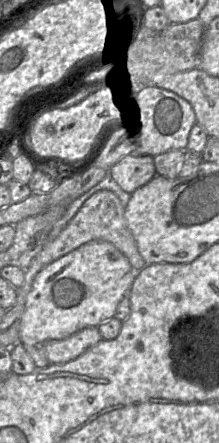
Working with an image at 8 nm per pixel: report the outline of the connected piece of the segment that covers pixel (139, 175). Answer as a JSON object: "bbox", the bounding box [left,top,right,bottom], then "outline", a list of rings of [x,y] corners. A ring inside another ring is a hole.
{"bbox":[108,155,156,194],"outline":[[[128,155],[115,163],[108,174],[122,190],[131,194],[156,175],[154,159],[150,155]]]}

